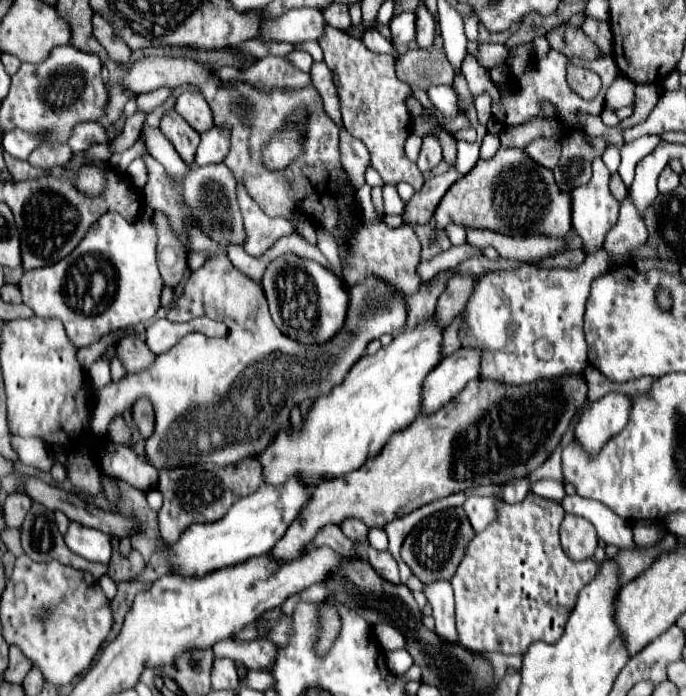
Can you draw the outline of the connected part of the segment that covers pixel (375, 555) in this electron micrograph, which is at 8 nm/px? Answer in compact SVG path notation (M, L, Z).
M369 546L367 560L379 572L379 576L383 576L385 580L391 580L393 584L399 584L399 568L397 568L395 558L389 552L379 552Z

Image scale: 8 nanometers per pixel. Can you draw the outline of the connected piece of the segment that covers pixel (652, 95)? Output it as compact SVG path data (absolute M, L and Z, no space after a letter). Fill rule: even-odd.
M637 84L635 94L637 94L637 98L635 98L633 114L621 122L623 130L627 130L633 124L639 124L647 118L647 114L651 112L651 108L657 104L657 100L661 96L661 90L659 90L659 84Z

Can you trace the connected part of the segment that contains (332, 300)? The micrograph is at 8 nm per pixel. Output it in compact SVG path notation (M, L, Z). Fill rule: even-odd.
M295 254L281 256L269 262L263 276L263 290L269 302L269 310L275 326L301 344L325 344L339 328L343 328L349 308L347 286L321 264L299 258Z

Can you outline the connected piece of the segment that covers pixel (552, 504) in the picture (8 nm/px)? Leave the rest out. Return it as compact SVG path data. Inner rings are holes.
M533 490L527 492L523 502L499 504L499 520L475 534L467 552L451 578L457 606L457 632L459 642L471 652L497 650L503 654L523 654L533 642L555 642L563 634L563 624L575 608L579 592L597 576L595 560L575 562L561 548L559 526L565 516L561 502L543 498Z

